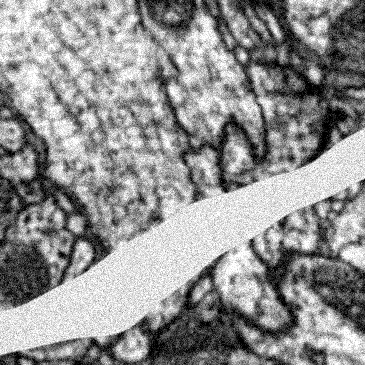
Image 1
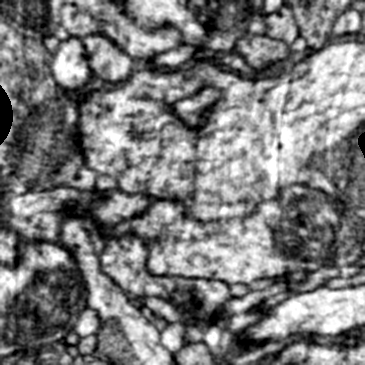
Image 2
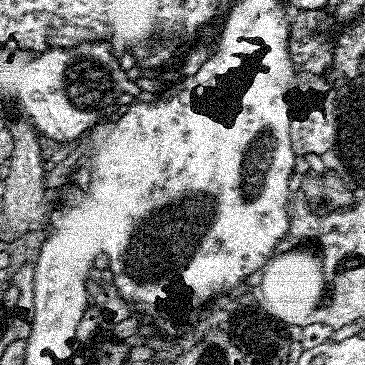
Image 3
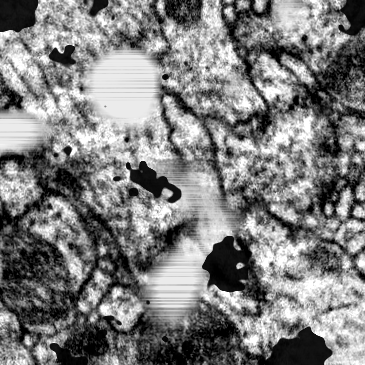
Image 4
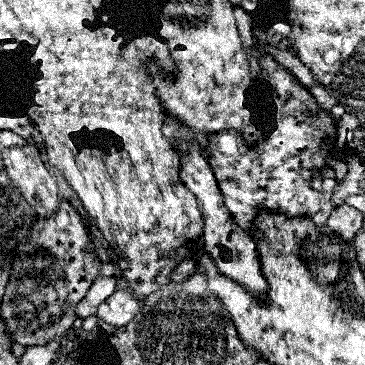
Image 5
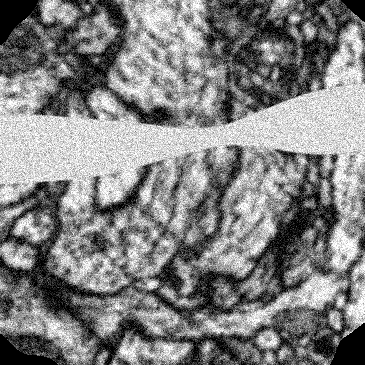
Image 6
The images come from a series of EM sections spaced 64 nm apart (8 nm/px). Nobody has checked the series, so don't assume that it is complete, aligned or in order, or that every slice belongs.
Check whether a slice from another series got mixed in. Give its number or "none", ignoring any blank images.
3

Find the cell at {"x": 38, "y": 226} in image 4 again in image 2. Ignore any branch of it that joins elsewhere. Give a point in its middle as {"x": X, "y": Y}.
{"x": 85, "y": 9}

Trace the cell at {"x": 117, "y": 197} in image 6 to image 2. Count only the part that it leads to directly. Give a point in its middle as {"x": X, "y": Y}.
{"x": 190, "y": 111}

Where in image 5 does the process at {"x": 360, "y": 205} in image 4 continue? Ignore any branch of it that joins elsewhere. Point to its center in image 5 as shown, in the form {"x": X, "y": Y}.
{"x": 364, "y": 202}

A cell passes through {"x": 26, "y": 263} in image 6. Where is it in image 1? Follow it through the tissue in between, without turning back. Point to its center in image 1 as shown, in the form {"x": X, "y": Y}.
{"x": 135, "y": 347}

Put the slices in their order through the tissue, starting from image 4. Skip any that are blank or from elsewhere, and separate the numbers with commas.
4, 5, 1, 2, 6

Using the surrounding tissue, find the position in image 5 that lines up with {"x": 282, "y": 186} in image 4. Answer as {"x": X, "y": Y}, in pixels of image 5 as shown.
{"x": 278, "y": 179}

